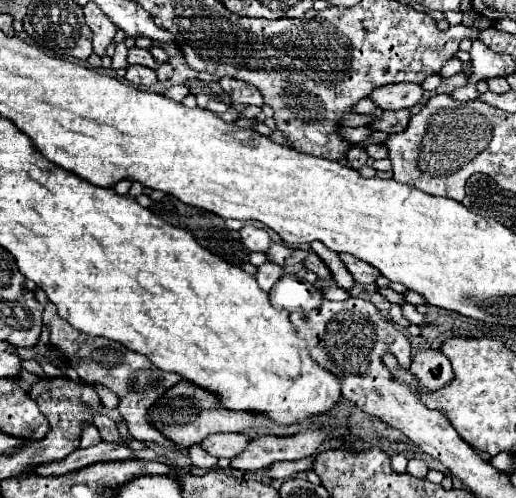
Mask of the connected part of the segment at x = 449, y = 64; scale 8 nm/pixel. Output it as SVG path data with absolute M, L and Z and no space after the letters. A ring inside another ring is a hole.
M451 57L451 59L445 61L445 65L441 67L439 75L441 75L441 77L451 77L451 75L455 75L455 73L459 73L459 71L461 71L461 61L459 61L457 57Z

